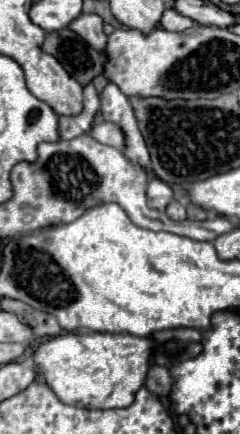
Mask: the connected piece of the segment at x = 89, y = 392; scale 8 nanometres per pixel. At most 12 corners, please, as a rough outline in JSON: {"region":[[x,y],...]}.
{"region":[[61,334],[31,360],[63,404],[125,408],[151,338]]}

